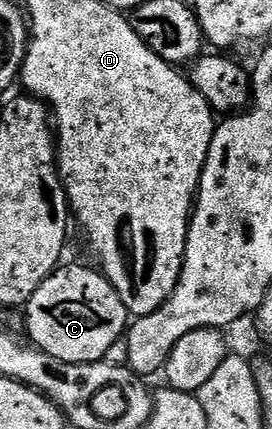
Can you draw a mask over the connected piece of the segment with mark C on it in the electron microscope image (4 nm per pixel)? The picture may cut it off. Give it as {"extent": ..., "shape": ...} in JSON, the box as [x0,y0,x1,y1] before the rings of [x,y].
{"extent":[24,267,128,364],"shape":[[[59,267],[38,287],[24,305],[26,332],[33,347],[64,362],[97,364],[105,361],[114,343],[123,339],[128,313],[118,291],[101,271],[90,268]]]}

